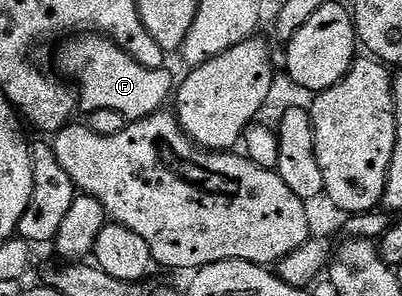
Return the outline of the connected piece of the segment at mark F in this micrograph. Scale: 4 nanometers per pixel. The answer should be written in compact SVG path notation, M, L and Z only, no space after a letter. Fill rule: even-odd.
M75 34L64 39L55 52L58 75L68 81L79 83L81 108L90 114L97 110L117 110L125 114L129 122L144 120L164 107L172 99L177 88L177 80L167 73L166 67L146 68L141 66L125 50L121 50L106 36L98 34ZM71 79L71 80L70 80ZM83 99L83 104L82 100Z

